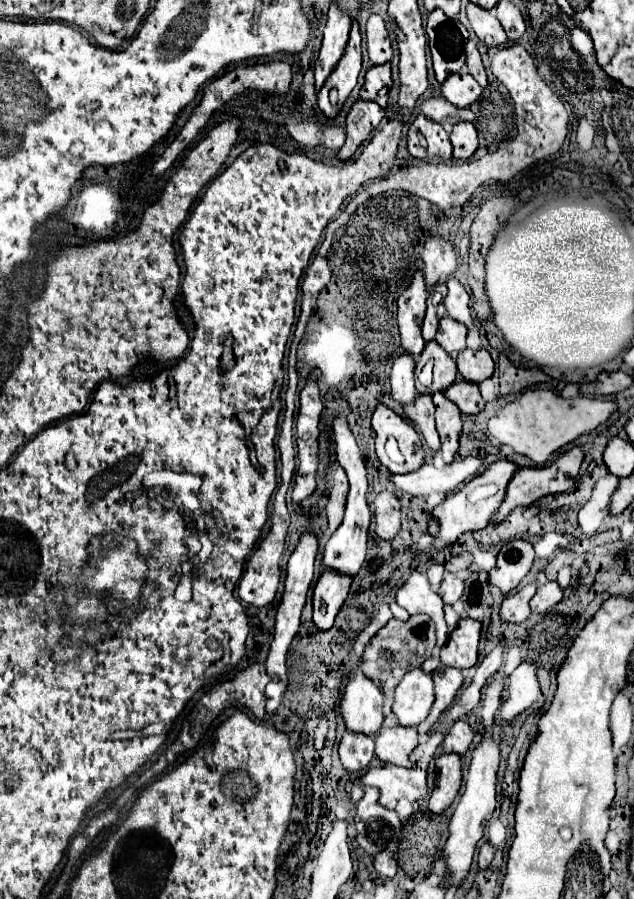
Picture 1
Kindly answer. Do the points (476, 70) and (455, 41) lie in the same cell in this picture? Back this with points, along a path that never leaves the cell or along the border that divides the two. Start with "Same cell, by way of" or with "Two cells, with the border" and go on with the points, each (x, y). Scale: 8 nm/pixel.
Two cells, with the border (465, 65), (465, 44), (467, 44), (467, 42), (470, 40)

